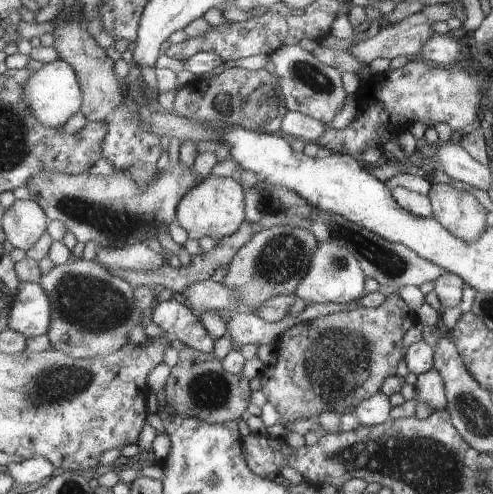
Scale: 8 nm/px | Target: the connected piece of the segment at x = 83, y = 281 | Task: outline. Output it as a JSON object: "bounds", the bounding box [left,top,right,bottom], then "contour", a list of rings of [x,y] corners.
{"bounds":[41,256,149,359],"contour":[[[82,256],[73,258],[67,264],[55,265],[54,268],[42,275],[41,286],[47,290],[51,298],[51,330],[47,336],[51,349],[64,352],[67,356],[79,359],[109,356],[121,350],[129,340],[129,334],[149,318],[148,312],[143,312],[135,300],[135,286],[123,280],[121,276],[111,274],[108,268],[95,260],[85,259]]]}

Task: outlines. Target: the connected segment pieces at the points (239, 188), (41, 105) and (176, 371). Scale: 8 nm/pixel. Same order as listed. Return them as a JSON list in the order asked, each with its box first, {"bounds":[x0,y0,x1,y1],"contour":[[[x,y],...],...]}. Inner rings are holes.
[{"bounds":[176,175,246,241],"contour":[[[214,175],[205,178],[201,184],[197,184],[183,196],[176,214],[176,220],[187,230],[189,238],[196,241],[203,236],[221,241],[235,234],[246,218],[246,192],[243,190],[243,184],[239,184],[232,177]]]},{"bounds":[23,57,83,128],"contour":[[[59,57],[42,66],[29,78],[29,82],[23,88],[23,98],[25,98],[27,108],[33,112],[33,116],[41,124],[49,128],[63,128],[62,125],[69,120],[70,116],[76,112],[82,112],[83,91],[78,72],[69,62]]]},{"bounds":[164,345,251,424],"contour":[[[183,345],[179,351],[178,363],[171,368],[164,390],[170,413],[181,416],[195,416],[209,422],[221,424],[227,421],[239,421],[251,406],[249,379],[241,374],[227,372],[223,361],[213,354],[199,352]]]}]

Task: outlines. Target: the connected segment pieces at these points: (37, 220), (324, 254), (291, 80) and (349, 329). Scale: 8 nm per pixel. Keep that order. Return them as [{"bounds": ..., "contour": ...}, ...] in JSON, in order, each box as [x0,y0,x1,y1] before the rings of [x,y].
[{"bounds":[2,199,49,251],"contour":[[[17,199],[5,212],[2,230],[13,247],[26,251],[47,232],[49,221],[46,210],[35,200]]]},{"bounds":[296,240,367,303],"contour":[[[317,240],[317,252],[313,254],[311,270],[305,276],[305,280],[298,286],[296,293],[308,303],[349,303],[352,300],[359,300],[365,293],[367,275],[357,257],[351,250],[333,244],[333,242],[321,242]]]},{"bounds":[271,45,345,125],"contour":[[[287,45],[271,54],[274,64],[274,75],[281,82],[281,96],[285,98],[289,111],[299,111],[315,120],[330,125],[345,106],[345,88],[341,82],[341,71],[323,64],[313,53],[303,50],[299,45]]]},{"bounds":[261,293,418,426],"contour":[[[393,293],[377,307],[357,307],[352,311],[338,311],[310,321],[299,322],[295,328],[287,330],[276,348],[276,363],[261,378],[262,391],[267,402],[278,412],[278,422],[283,426],[294,424],[297,419],[318,420],[323,412],[336,415],[351,414],[355,406],[370,396],[379,394],[379,388],[387,377],[397,376],[397,364],[405,360],[409,348],[403,344],[405,332],[418,325],[418,316],[409,306]]]}]

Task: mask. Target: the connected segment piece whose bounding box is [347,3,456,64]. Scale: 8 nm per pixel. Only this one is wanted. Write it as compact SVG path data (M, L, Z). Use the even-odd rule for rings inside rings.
M437 3L429 7L425 6L422 11L409 15L398 23L393 23L379 30L379 32L370 39L354 43L353 46L347 48L347 52L351 52L355 58L359 58L359 62L369 64L376 58L395 58L397 56L405 56L407 59L415 60L423 56L423 46L431 40L431 36L435 36L433 24L438 21L445 22L450 18L456 18L448 3Z

